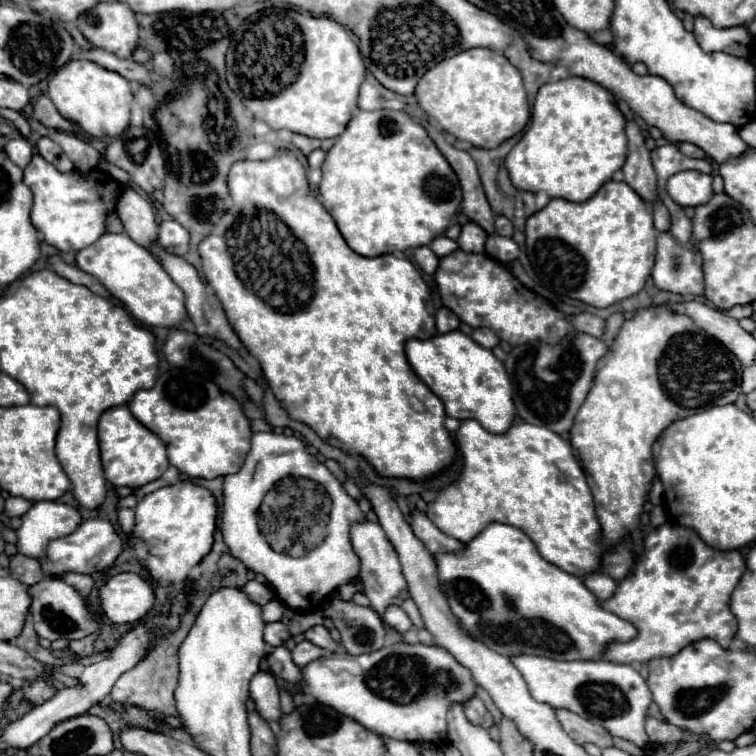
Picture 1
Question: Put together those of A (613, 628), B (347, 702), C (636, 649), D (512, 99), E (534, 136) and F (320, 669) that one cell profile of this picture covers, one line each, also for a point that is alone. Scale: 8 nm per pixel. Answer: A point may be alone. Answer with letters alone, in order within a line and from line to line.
A
B F
C
D
E

